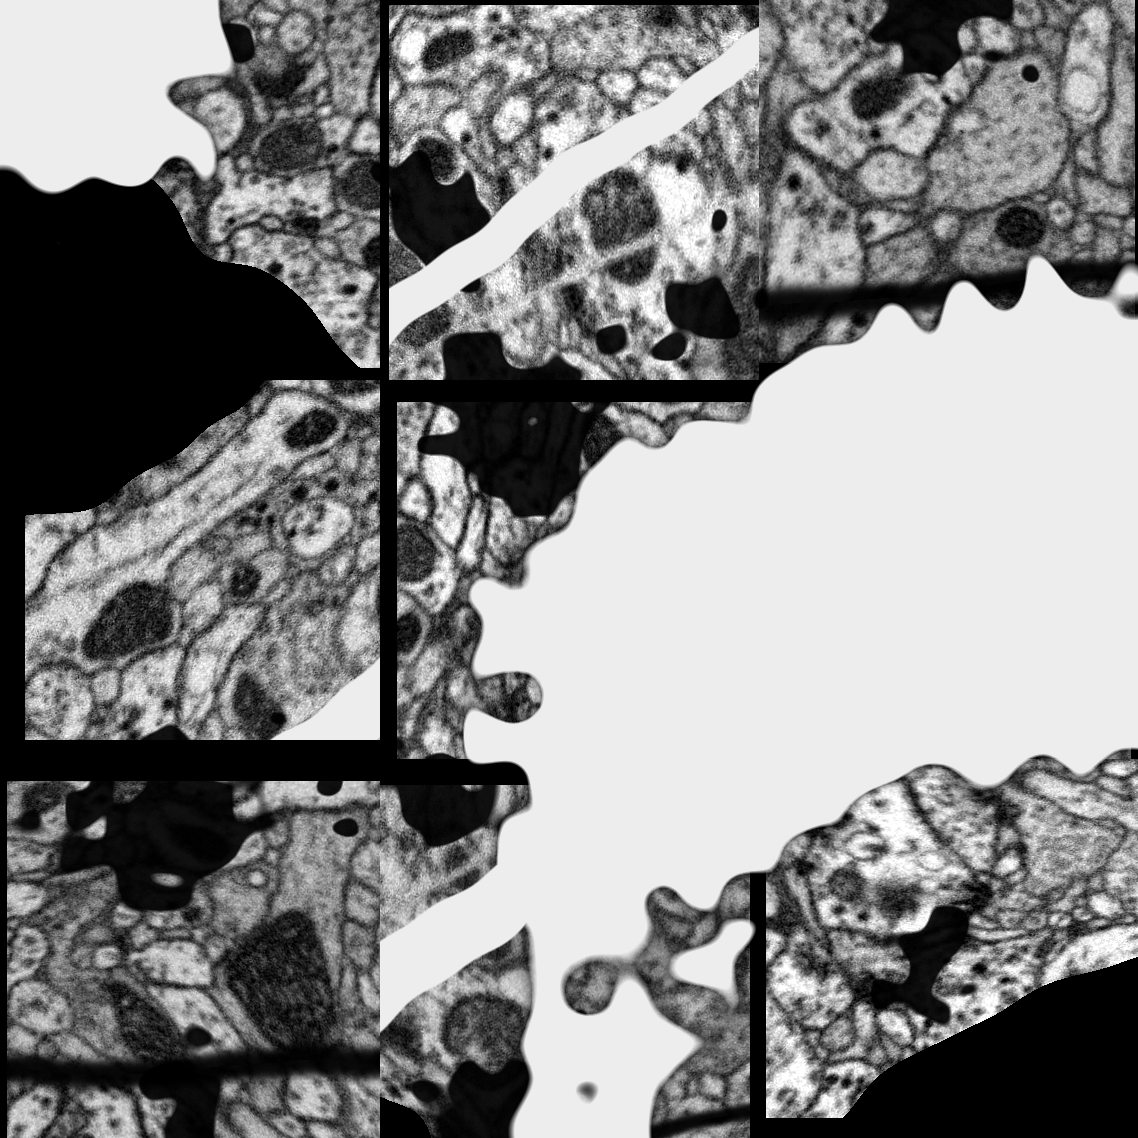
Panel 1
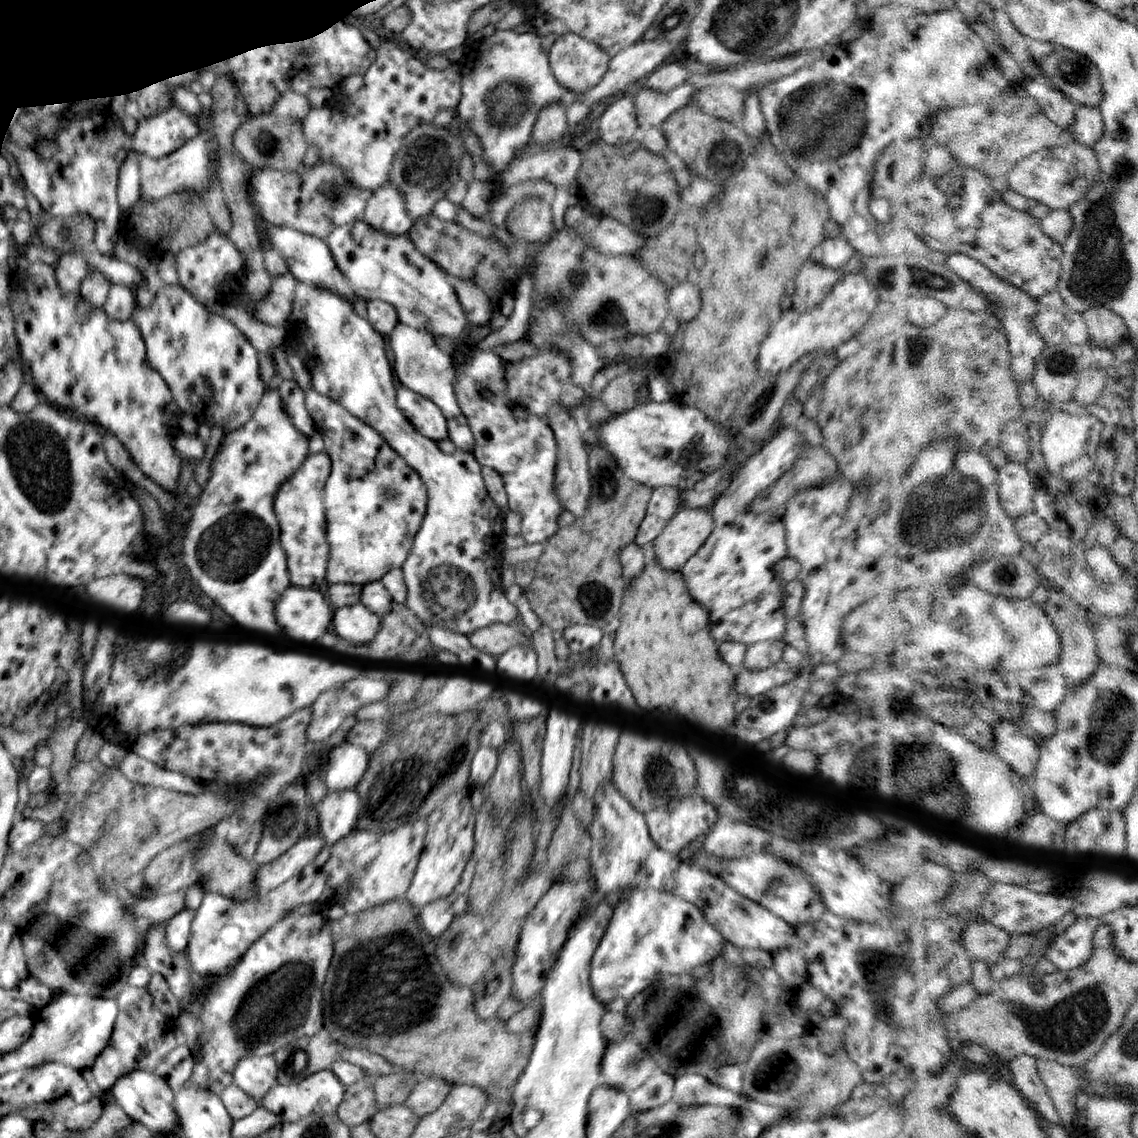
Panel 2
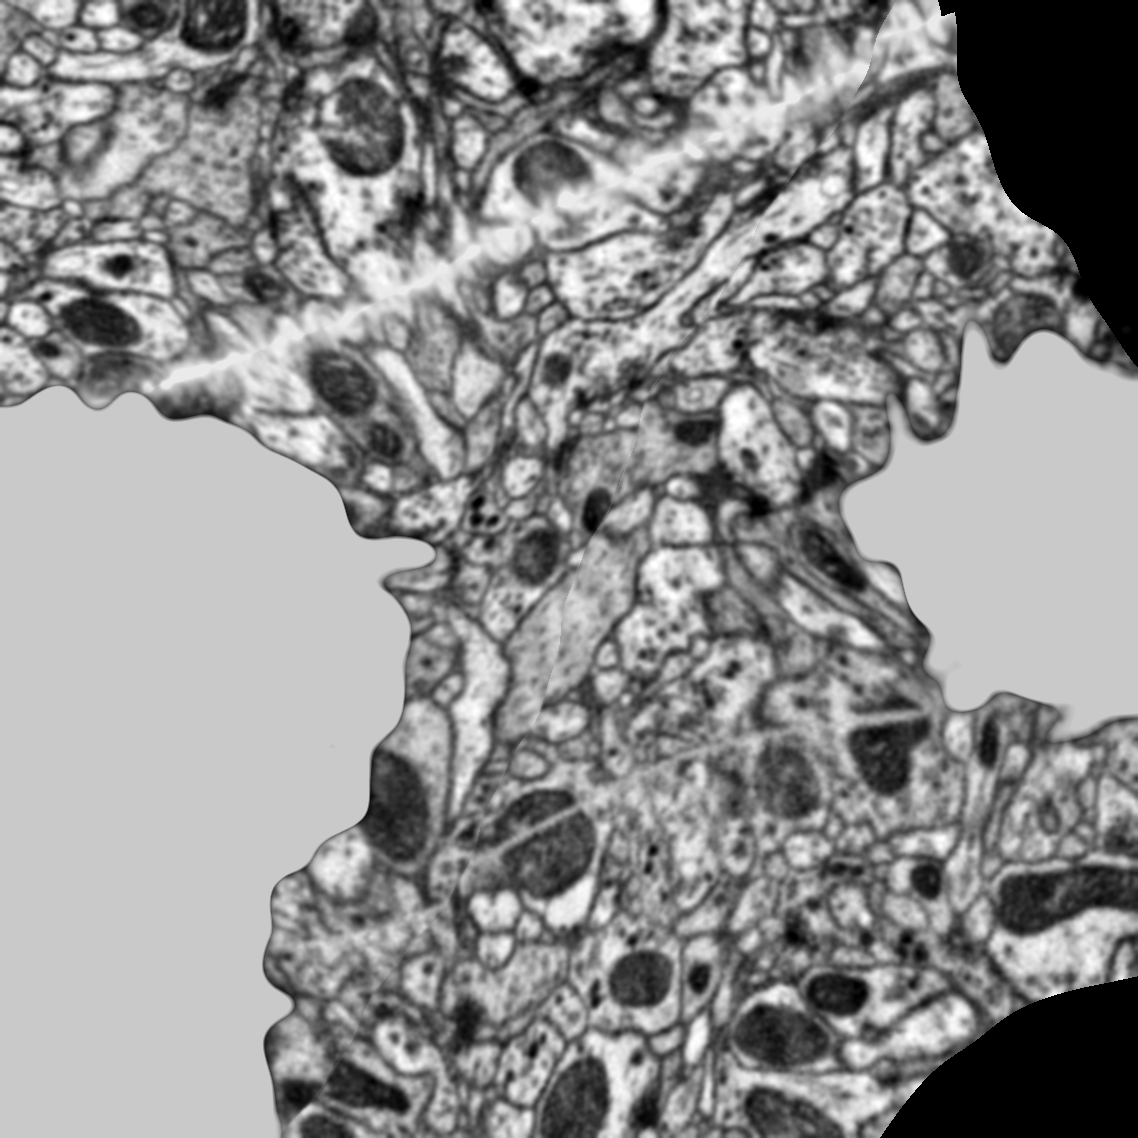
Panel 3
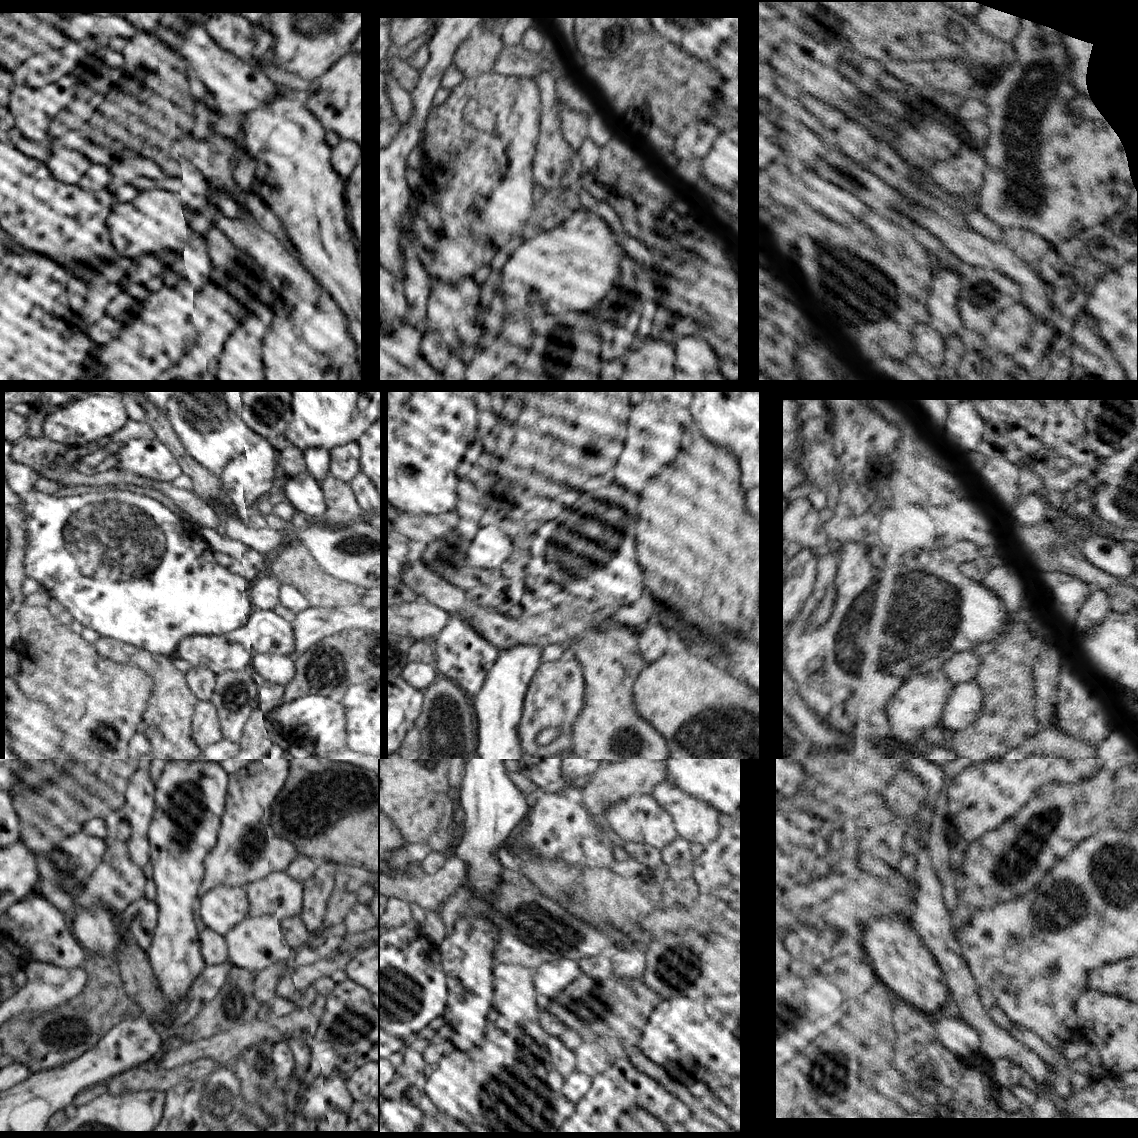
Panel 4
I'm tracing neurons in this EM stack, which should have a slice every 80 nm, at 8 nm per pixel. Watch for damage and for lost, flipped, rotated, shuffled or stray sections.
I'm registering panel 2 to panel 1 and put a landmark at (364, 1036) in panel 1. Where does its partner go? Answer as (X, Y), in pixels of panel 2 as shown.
(329, 1051)

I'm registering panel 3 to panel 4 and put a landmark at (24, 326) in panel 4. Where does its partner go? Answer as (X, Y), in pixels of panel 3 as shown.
(583, 9)

